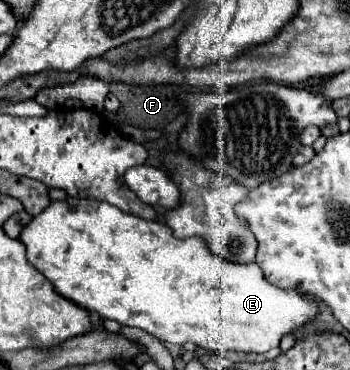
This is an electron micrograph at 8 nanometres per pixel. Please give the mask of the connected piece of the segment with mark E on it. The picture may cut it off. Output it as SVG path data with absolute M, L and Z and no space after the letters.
M69 199L51 201L49 207L23 227L19 239L27 247L27 261L53 283L59 295L99 313L101 319L113 319L125 327L139 327L163 343L183 345L191 341L211 351L265 353L277 347L283 335L315 321L317 315L315 301L309 301L297 291L273 287L265 281L257 263L229 263L213 255L203 239L177 239L165 223L123 213L97 199L73 199L73 205Z

